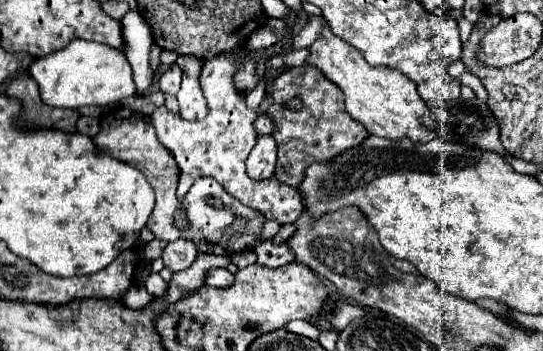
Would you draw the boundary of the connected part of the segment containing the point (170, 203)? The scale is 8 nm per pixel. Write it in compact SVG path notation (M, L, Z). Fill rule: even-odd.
M116 108L112 112L108 112L102 120L100 120L100 132L94 136L94 144L102 154L112 154L118 160L138 168L146 180L150 182L150 186L156 192L156 206L154 212L148 218L148 228L154 232L156 238L164 240L164 242L174 242L178 238L182 238L184 230L178 230L174 226L174 214L176 214L176 184L178 184L178 164L172 158L172 154L168 154L166 148L162 148L162 144L156 138L156 132L150 124L148 116L142 116L138 112L132 112L128 108Z

